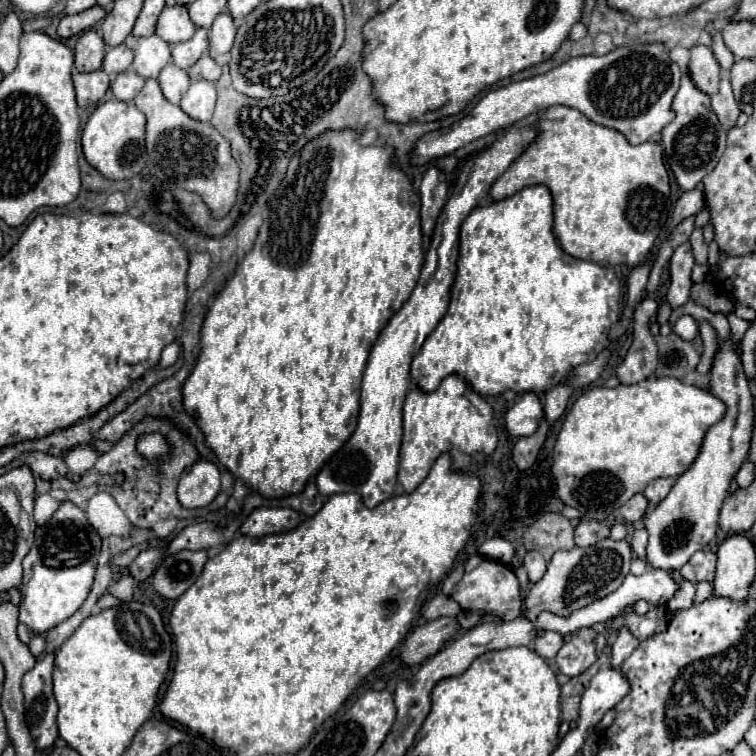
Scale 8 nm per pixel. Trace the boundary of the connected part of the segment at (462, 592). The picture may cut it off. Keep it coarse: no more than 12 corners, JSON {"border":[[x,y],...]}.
{"border":[[483,560],[451,598],[501,620],[521,612],[519,582],[505,564]]}

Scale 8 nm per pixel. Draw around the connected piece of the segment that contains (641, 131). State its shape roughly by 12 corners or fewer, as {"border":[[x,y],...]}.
{"border":[[663,44],[571,58],[419,138],[413,164],[551,106],[643,144],[675,118]]}

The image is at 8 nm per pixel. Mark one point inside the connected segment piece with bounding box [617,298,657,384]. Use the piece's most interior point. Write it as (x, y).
(641, 359)

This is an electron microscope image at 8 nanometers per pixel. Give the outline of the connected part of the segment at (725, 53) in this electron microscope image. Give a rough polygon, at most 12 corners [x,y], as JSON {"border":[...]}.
{"border":[[707,22],[705,30],[713,38],[713,50],[719,66],[729,70],[735,56],[727,50],[721,32]]}

